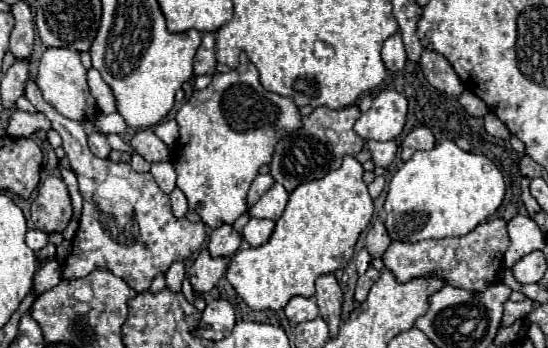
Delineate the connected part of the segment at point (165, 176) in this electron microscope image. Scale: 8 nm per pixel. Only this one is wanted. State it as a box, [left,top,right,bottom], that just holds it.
[150,162,175,193]

